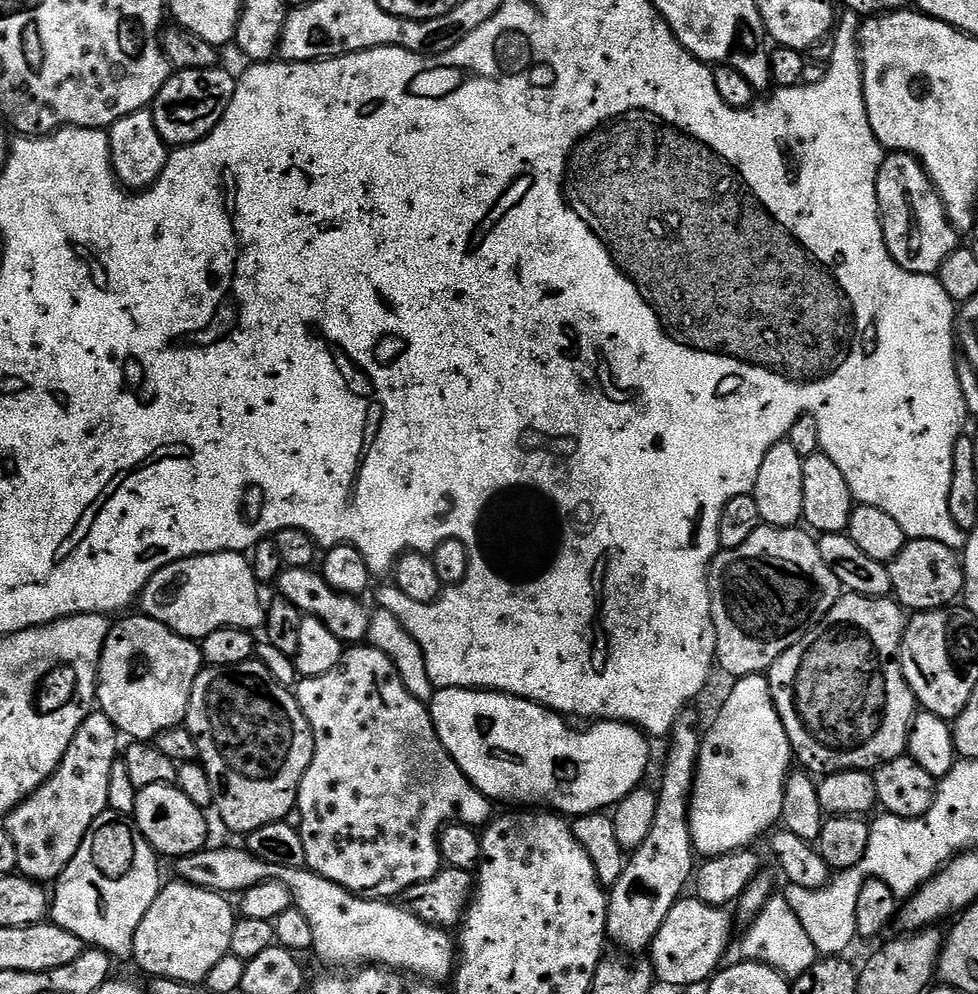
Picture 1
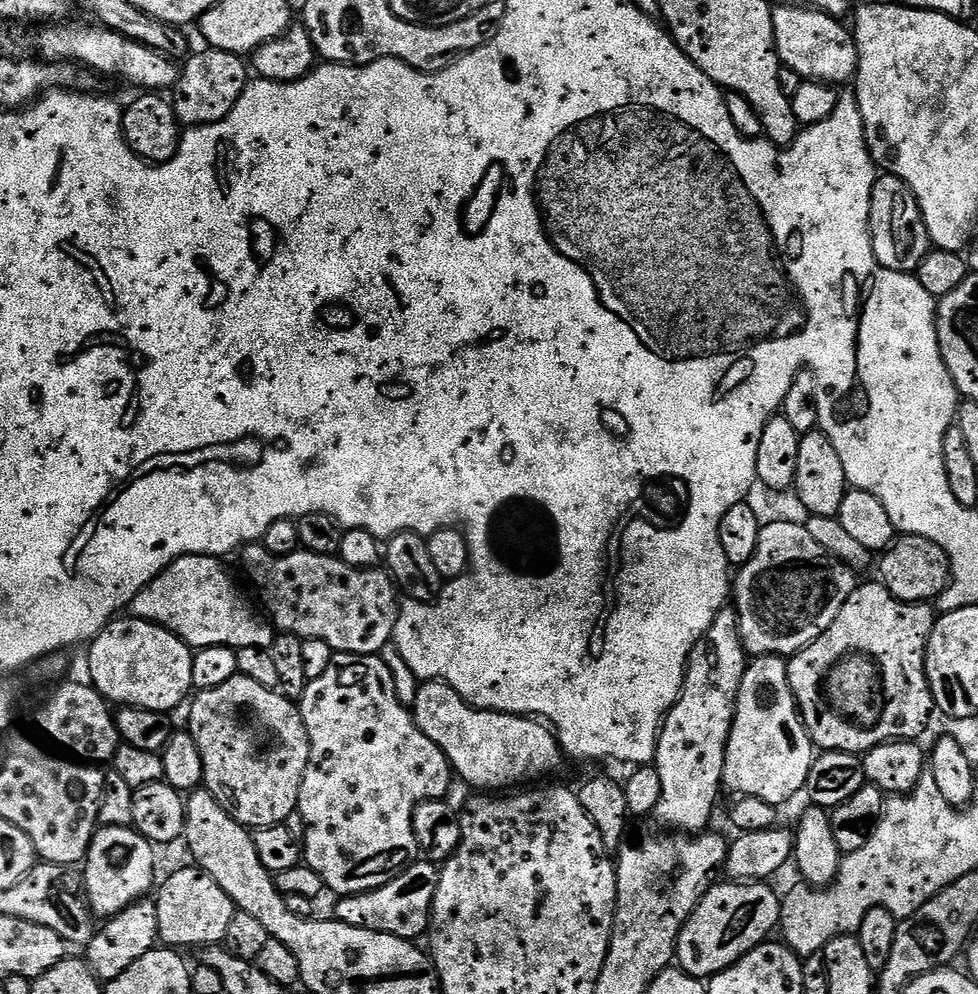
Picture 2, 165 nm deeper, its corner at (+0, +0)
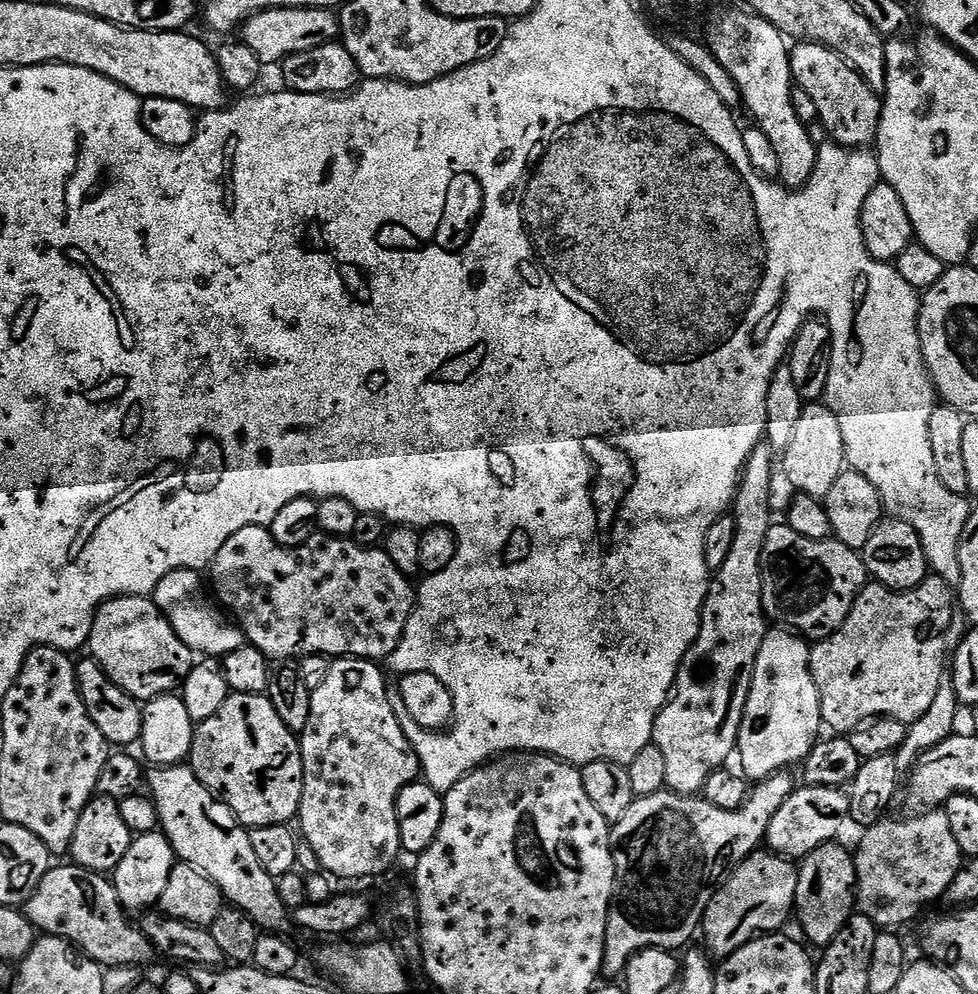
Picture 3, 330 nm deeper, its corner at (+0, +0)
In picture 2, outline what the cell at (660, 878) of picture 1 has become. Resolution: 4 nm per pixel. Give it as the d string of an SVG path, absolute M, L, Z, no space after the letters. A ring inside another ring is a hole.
M726 606L714 618L710 630L688 655L684 688L660 726L654 766L662 778L662 798L654 813L665 829L680 834L700 834L709 827L716 799L724 783L724 759L744 671L750 660L740 635L740 618L735 607Z

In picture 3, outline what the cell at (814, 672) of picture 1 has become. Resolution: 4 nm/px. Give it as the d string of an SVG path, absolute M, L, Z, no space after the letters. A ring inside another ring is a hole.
M932 574L924 583L919 584L915 590L911 592L895 592L892 588L887 588L885 584L877 584L869 582L861 588L856 596L855 602L852 604L850 614L846 618L843 626L834 634L830 634L824 640L817 640L811 645L812 653L810 654L810 671L814 682L818 686L818 694L820 695L820 719L825 725L828 724L833 728L836 734L851 734L857 728L882 716L891 716L893 720L902 722L909 726L916 723L917 720L925 719L929 715L928 712L936 704L936 695L940 692L940 683L945 683L946 669L950 664L950 644L948 648L948 636L952 632L952 613L954 611L954 588L948 584L940 576Z

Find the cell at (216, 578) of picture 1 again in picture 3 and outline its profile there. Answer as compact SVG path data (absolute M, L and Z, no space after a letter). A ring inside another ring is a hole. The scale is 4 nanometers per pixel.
M194 568L174 570L166 574L162 582L158 582L154 599L164 617L172 623L174 630L182 638L182 642L186 642L186 646L191 648L193 653L204 658L222 658L241 648L246 643L246 637L239 624L225 615L221 605L210 595L205 577L203 580L200 576L203 575Z

